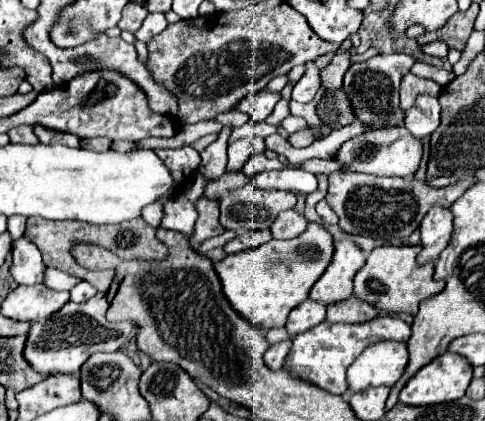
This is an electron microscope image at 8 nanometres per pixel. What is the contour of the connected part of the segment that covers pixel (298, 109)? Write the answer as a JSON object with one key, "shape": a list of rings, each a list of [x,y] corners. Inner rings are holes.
{"shape":[[[321,85],[316,94],[316,97],[313,101],[309,102],[309,104],[299,104],[299,102],[295,102],[295,100],[291,100],[289,102],[289,108],[291,108],[291,114],[293,116],[301,116],[301,118],[305,118],[307,120],[307,124],[311,126],[311,128],[317,128],[320,126],[320,119],[317,118],[316,114],[316,105],[317,102],[321,99],[324,93],[324,87]]]}

